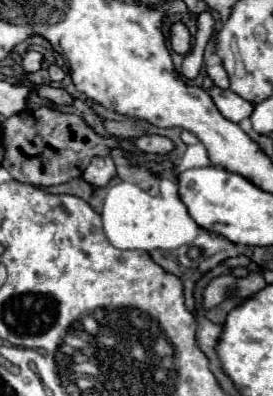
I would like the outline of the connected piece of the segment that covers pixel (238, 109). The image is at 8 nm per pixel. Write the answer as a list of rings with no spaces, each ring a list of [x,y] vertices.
[[[211,87],[209,95],[213,97],[217,109],[221,111],[221,115],[233,123],[239,123],[243,119],[247,119],[251,115],[253,105],[249,101],[243,101],[243,97],[239,97],[237,93],[231,93],[229,89],[219,89],[219,87]]]

